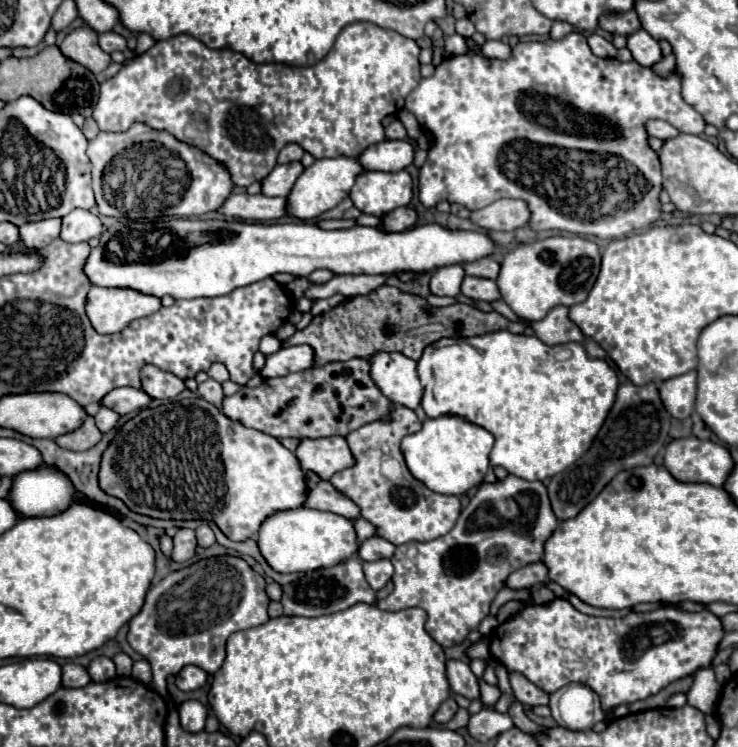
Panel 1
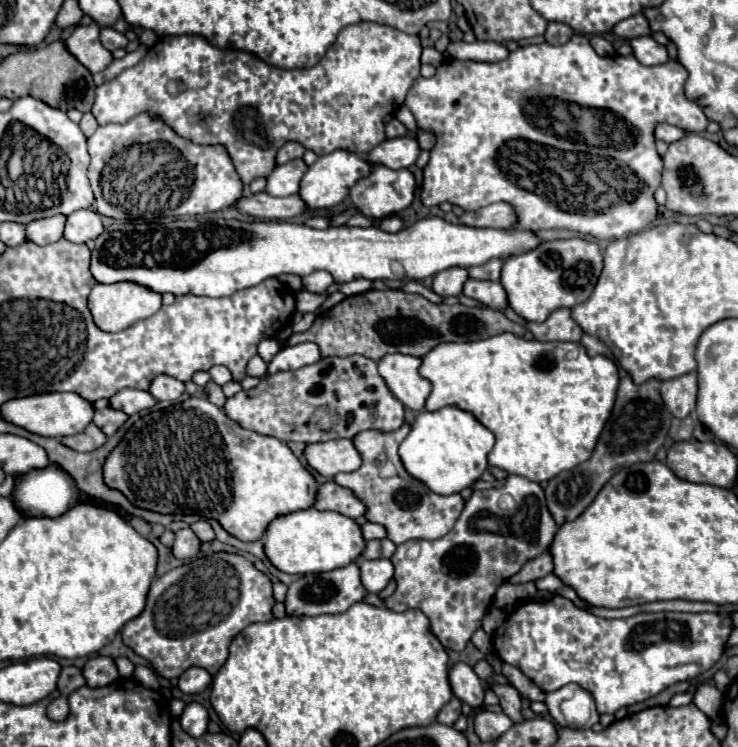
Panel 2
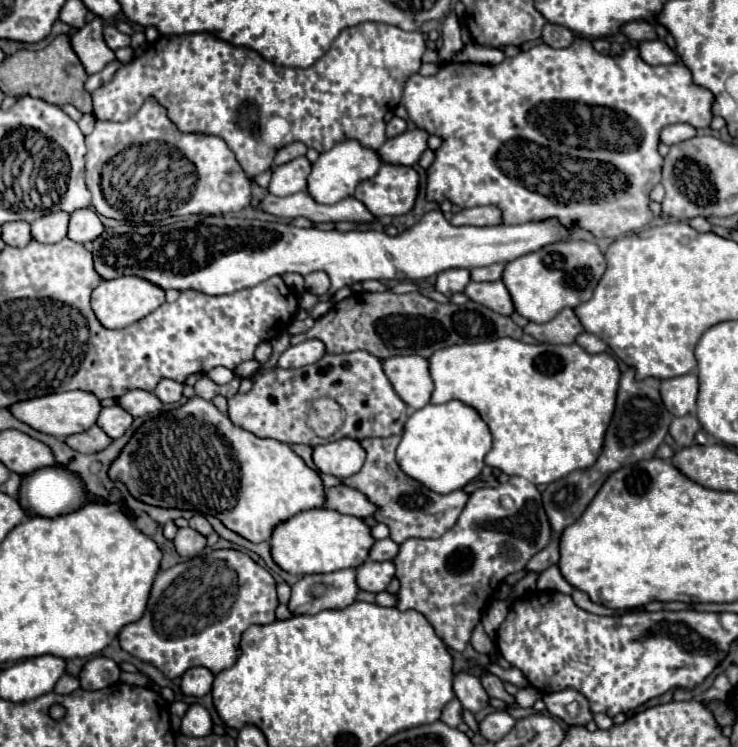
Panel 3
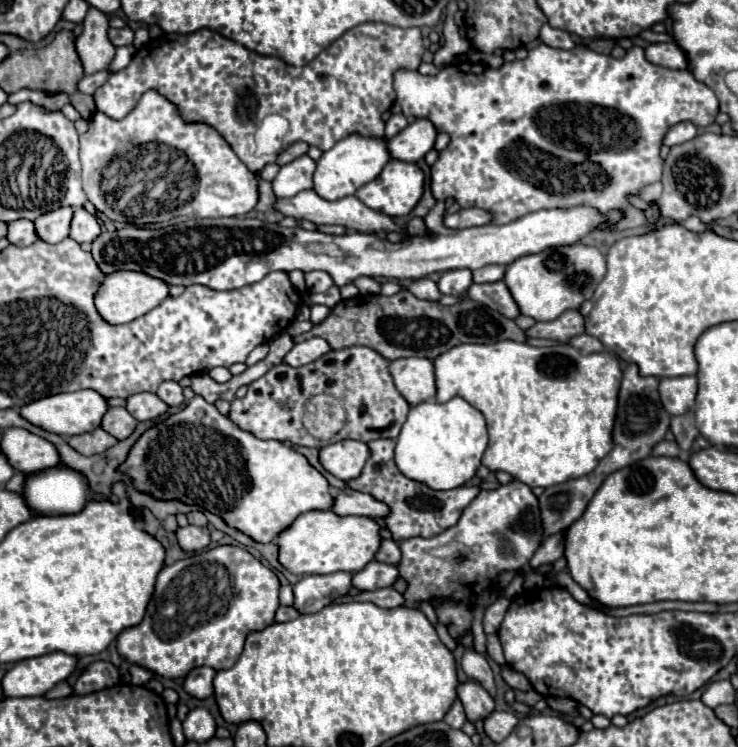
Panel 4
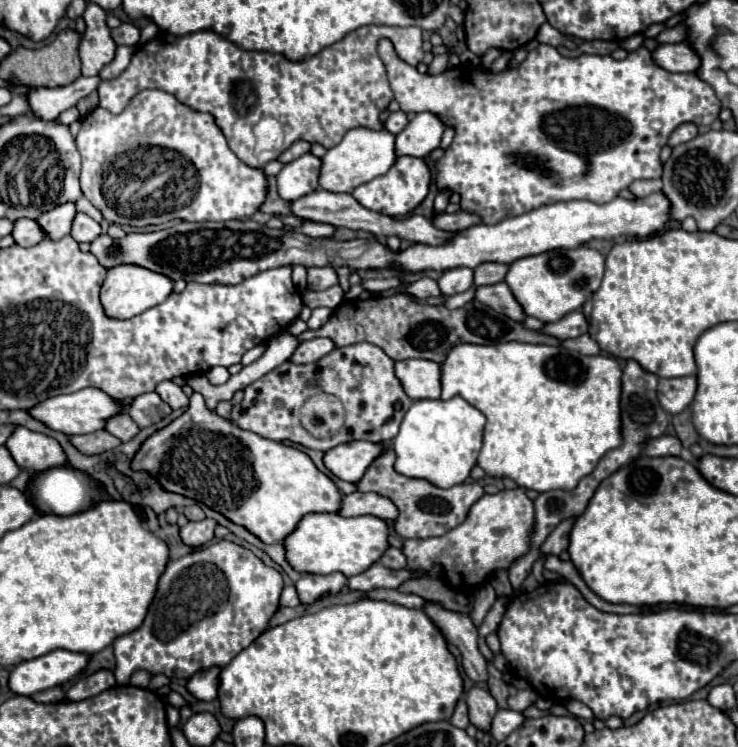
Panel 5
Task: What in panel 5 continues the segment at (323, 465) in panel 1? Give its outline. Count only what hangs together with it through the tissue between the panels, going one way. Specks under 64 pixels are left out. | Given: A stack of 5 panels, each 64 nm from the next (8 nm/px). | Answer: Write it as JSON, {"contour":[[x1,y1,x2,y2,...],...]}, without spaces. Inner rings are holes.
{"contour":[[366,440,348,442,328,450,324,456,324,464,340,480,360,482,368,466,386,450,388,450,386,442,380,442,380,444,372,444]]}

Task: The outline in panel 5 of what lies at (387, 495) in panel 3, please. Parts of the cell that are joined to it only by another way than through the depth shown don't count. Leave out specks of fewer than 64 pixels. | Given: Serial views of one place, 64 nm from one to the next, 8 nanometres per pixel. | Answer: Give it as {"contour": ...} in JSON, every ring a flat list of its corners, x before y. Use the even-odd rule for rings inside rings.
{"contour":[[392,448,372,462,372,466,364,474,364,478,358,482,358,490,360,492,376,492,380,496,390,498,398,506,400,514,398,514,394,526,396,526,396,532,404,540,406,538,444,536,452,528,460,526,466,520,468,510,472,508,472,504,480,496,484,496,482,486,476,484,476,482,474,484,456,484,452,488,438,488,438,486,430,484,428,480,408,478,404,474,398,474,394,470,394,452,392,452]]}

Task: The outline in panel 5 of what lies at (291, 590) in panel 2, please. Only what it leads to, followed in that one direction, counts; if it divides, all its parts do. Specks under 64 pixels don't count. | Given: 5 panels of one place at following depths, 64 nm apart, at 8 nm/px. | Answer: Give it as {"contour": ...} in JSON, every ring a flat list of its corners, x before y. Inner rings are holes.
{"contour":[[334,572,328,576,304,574,296,582,296,590,300,594,302,604,312,604,312,602,320,600,324,594,338,594,344,584,346,584,346,576,340,572]]}

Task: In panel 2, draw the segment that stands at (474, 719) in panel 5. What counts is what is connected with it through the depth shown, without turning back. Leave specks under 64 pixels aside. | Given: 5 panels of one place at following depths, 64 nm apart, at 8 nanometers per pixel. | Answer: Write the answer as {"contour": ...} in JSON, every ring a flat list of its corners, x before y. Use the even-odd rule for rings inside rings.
{"contour":[[456,664,450,670,450,686,456,698,470,708,478,710,484,706,484,684,468,664]]}

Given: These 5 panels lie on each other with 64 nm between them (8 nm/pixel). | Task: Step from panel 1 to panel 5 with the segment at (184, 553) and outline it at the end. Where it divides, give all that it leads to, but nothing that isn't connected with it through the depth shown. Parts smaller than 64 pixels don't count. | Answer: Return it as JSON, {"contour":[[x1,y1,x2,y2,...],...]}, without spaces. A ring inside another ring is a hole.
{"contour":[[204,518,204,520,198,520,198,522,188,522,180,530,180,536,182,536,184,544,188,544,188,546,202,546,202,544,214,540,216,524,218,522,212,520,212,518]]}

